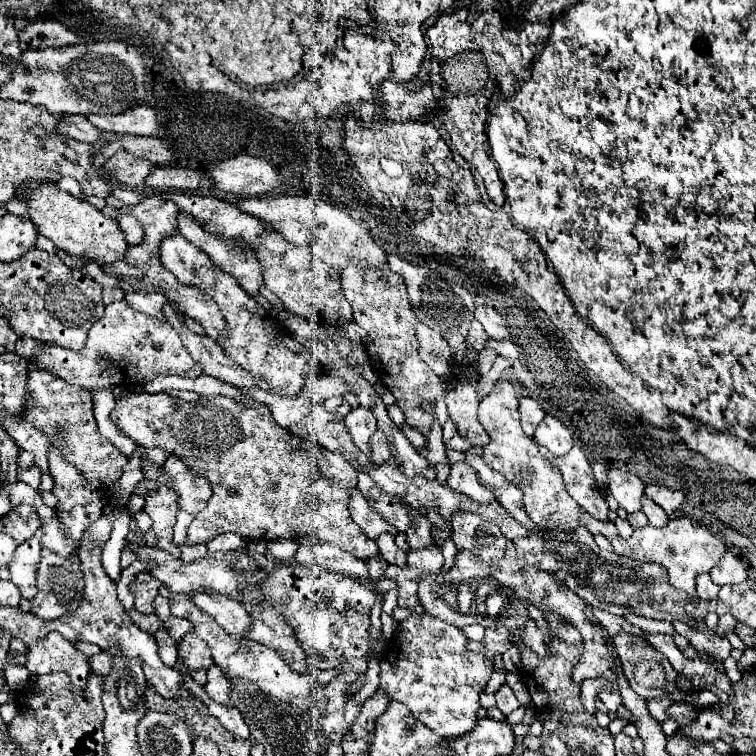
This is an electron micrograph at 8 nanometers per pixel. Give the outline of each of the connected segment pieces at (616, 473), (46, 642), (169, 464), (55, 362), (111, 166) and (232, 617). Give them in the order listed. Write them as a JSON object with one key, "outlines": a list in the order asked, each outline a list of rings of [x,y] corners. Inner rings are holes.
{"outlines":[[[[609,469],[609,489],[613,491],[613,497],[617,503],[627,511],[635,513],[641,509],[641,497],[645,491],[645,483],[629,471],[621,469]]],[[[55,631],[27,647],[25,667],[31,675],[65,671],[71,677],[71,687],[77,695],[83,691],[85,679],[91,673],[91,669],[87,667],[87,655],[77,651],[73,643],[69,643]]],[[[171,455],[165,461],[165,471],[171,477],[171,487],[177,491],[179,497],[179,507],[185,509],[187,513],[199,513],[207,499],[211,497],[211,487],[207,479],[193,475],[187,465],[183,465],[181,459]]],[[[115,301],[105,307],[105,315],[89,331],[85,349],[75,353],[59,345],[47,345],[43,353],[37,353],[37,359],[43,369],[53,371],[71,385],[87,389],[143,383],[155,375],[183,375],[195,363],[181,343],[179,333],[167,321],[135,311],[125,301]]],[[[125,149],[117,151],[107,163],[105,163],[105,169],[109,171],[109,175],[117,181],[117,183],[123,183],[123,185],[129,185],[133,189],[137,187],[143,187],[145,183],[145,177],[153,171],[155,163],[151,163],[149,159],[141,159]]],[[[191,591],[189,597],[199,609],[209,613],[229,635],[233,635],[235,639],[245,637],[251,617],[247,615],[245,607],[239,601],[221,593],[207,593],[207,591]]]]}

